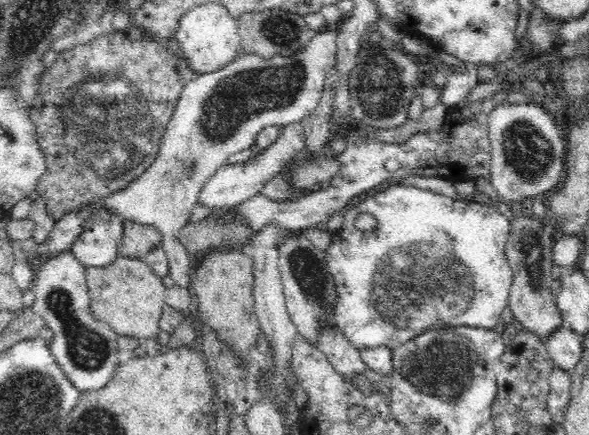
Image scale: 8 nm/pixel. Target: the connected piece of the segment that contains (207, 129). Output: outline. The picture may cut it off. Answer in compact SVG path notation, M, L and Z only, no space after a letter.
M323 29L316 33L316 35L299 51L296 51L295 54L290 56L284 55L272 55L271 59L264 59L260 55L248 55L246 53L242 53L242 55L238 55L237 59L234 59L231 63L228 63L224 68L221 68L219 71L214 71L213 73L208 73L205 75L199 75L196 79L192 79L191 82L188 82L184 89L182 90L180 99L177 101L176 109L174 109L174 113L172 113L172 119L168 121L168 125L166 125L166 129L164 129L164 135L162 135L162 139L160 139L160 151L158 151L158 157L152 161L152 165L140 175L140 177L136 177L126 189L122 189L122 191L116 191L116 193L112 193L112 195L108 195L106 199L104 199L102 204L98 206L85 206L84 208L79 208L74 212L68 212L66 215L63 215L57 222L54 224L48 239L41 243L40 245L35 247L33 253L41 254L41 255L49 255L49 257L56 257L60 255L62 252L68 252L72 243L78 239L81 234L83 223L96 211L102 211L102 209L106 209L107 211L111 211L111 213L116 213L122 220L132 220L134 222L138 222L142 225L150 225L158 228L160 232L162 232L162 247L165 249L168 261L169 261L169 276L172 281L174 281L174 285L178 287L182 287L186 289L190 287L190 279L191 274L193 273L195 259L191 257L187 251L187 249L177 241L178 231L180 231L188 222L188 218L194 206L198 202L198 195L200 195L200 191L202 191L202 187L204 187L204 183L212 177L218 171L218 169L224 165L228 164L228 159L230 159L230 155L234 155L234 153L240 153L240 151L244 151L244 149L255 148L255 141L258 133L262 131L262 129L266 129L266 127L270 127L270 125L290 125L291 123L301 122L304 117L310 115L319 105L322 91L324 91L324 85L326 83L326 79L328 77L328 73L336 66L336 52L337 52L337 37L338 32L336 30Z

